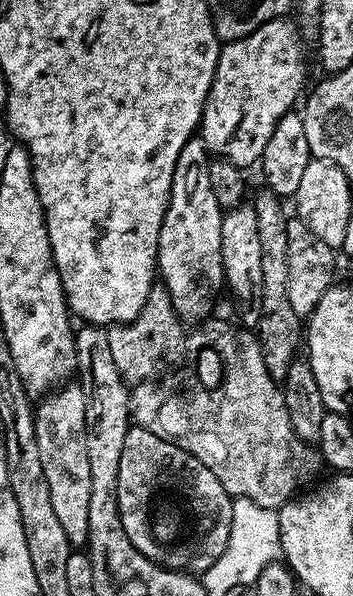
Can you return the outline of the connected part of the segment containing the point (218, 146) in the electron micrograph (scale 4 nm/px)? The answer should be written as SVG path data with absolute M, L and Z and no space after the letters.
M289 17L272 19L247 37L222 44L199 128L210 156L229 159L242 169L260 160L278 122L298 106L306 90L303 50L298 26Z

